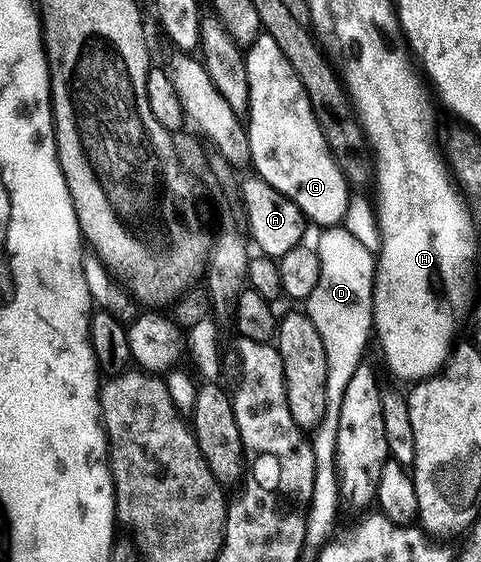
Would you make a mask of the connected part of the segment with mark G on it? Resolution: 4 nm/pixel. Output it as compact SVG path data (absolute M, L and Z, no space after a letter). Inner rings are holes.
M266 34L244 49L249 87L247 129L251 168L279 194L291 198L310 225L340 225L347 210L351 188L341 173L342 165L324 140L323 130L312 112L307 90L291 68L278 43Z

